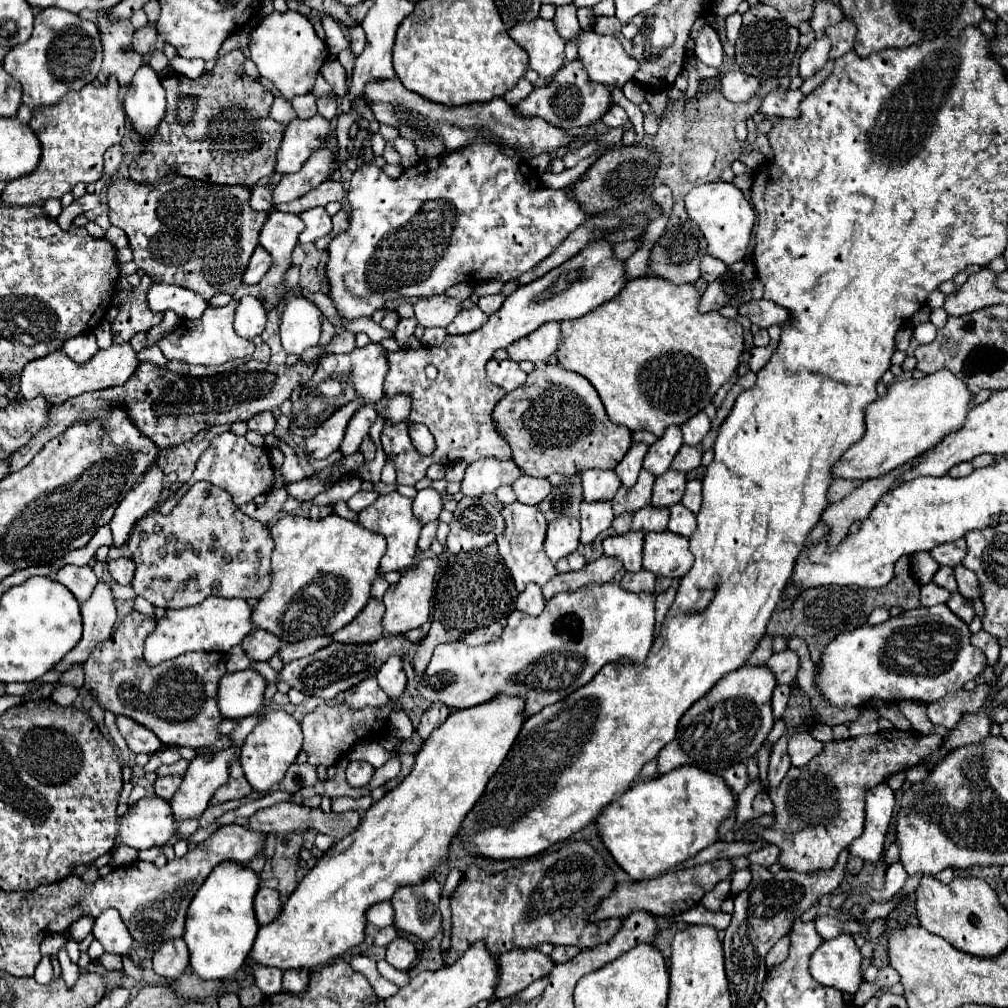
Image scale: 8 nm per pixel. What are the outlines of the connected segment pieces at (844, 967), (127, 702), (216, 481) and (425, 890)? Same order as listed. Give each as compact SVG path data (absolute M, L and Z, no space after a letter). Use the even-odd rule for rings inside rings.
M842 933L830 941L824 941L810 959L812 977L842 993L854 995L862 983L860 975L862 955L850 933Z
M132 611L128 613L120 625L116 627L116 631L102 641L100 645L96 645L96 649L90 653L88 661L82 663L84 669L84 689L96 697L98 705L106 711L112 711L116 715L126 715L134 721L138 721L140 725L148 727L150 731L156 733L156 737L164 743L164 745L180 745L180 747L192 747L192 749L212 749L214 743L220 737L220 723L222 723L222 715L216 703L216 695L218 695L218 683L220 679L226 675L226 657L222 653L184 653L172 661L164 661L156 667L150 667L144 661L144 641L150 633L154 633L156 629L156 619L148 617L144 613Z
M224 431L218 437L214 437L210 447L202 453L202 457L198 459L198 465L196 465L192 477L188 479L188 483L184 483L174 497L167 499L160 506L159 511L163 515L171 512L180 497L186 493L186 489L192 487L198 481L206 481L206 483L212 483L216 487L222 487L224 491L228 491L232 495L234 503L240 507L244 503L250 503L256 495L266 495L266 493L272 491L272 487L274 487L274 467L270 463L266 447L250 445L242 435L236 435L232 431Z
M434 877L424 881L424 885L406 885L404 889L398 889L392 897L392 905L396 909L394 927L416 935L424 943L432 941L440 933L442 923L438 909L440 891L442 887Z

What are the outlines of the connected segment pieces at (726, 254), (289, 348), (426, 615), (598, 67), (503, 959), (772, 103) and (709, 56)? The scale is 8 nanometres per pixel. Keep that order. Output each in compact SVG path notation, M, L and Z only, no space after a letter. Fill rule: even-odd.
M716 181L716 183L704 183L694 187L686 195L686 211L690 219L696 221L700 231L704 233L704 239L708 243L708 253L712 257L724 261L726 265L732 265L746 257L746 247L752 235L756 213L734 183Z
M292 297L286 301L280 337L284 351L296 357L316 347L320 343L320 309L306 297Z
M440 557L422 559L418 565L404 571L398 583L388 587L388 593L384 595L384 605L386 605L384 635L406 633L406 631L416 629L430 620L430 599L434 595L434 581L436 581L436 573L440 569L440 563L442 563Z
M596 31L580 33L578 57L584 61L584 69L592 81L610 87L622 87L638 71L638 63L622 49L616 37L598 35Z
M512 949L498 957L500 981L496 987L496 997L510 997L526 989L536 979L546 977L556 965L550 955L538 949Z
M776 89L764 97L760 113L766 113L770 117L796 117L798 103L802 101L802 97L804 95L800 93L800 89L796 89L796 91Z
M704 25L698 39L696 39L696 49L694 49L694 55L710 65L710 67L720 67L722 65L722 57L724 57L724 51L722 51L722 45L720 45L720 39L716 35L716 31L710 27L710 25Z

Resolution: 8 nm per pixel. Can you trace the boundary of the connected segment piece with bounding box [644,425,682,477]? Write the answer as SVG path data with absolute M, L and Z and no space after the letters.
M672 425L654 445L650 445L644 457L644 469L650 471L654 477L660 477L670 469L670 463L674 455L680 451L680 447L682 447L682 433L678 427Z

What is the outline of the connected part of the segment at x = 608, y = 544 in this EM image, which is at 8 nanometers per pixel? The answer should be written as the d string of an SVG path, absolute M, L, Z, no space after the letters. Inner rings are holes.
M628 531L624 537L608 537L602 543L604 555L620 559L628 573L638 573L642 569L642 545L644 535L632 531Z

